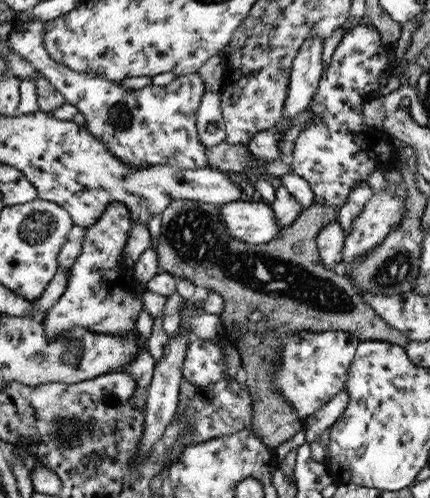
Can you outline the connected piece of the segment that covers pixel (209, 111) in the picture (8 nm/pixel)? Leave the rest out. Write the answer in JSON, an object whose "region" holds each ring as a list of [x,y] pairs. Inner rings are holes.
{"region":[[[207,91],[201,96],[196,111],[195,130],[203,147],[211,147],[225,140],[219,92]]]}

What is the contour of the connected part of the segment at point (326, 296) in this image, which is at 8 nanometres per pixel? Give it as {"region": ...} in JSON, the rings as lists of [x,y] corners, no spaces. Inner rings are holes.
{"region":[[[172,200],[161,211],[160,231],[157,238],[157,266],[176,278],[185,278],[194,286],[202,286],[219,294],[224,302],[220,322],[226,326],[239,326],[241,334],[233,341],[240,356],[242,380],[251,394],[251,423],[249,429],[270,450],[287,441],[301,430],[304,421],[293,412],[291,404],[279,398],[273,388],[275,353],[287,334],[295,331],[336,332],[343,331],[359,341],[379,340],[404,347],[408,343],[405,333],[389,326],[380,315],[369,308],[346,278],[327,278],[327,270],[319,257],[315,235],[323,225],[337,220],[338,208],[327,203],[313,203],[305,207],[289,226],[283,227],[277,237],[261,244],[247,244],[229,236],[227,228],[219,220],[219,205],[195,200]]]}

